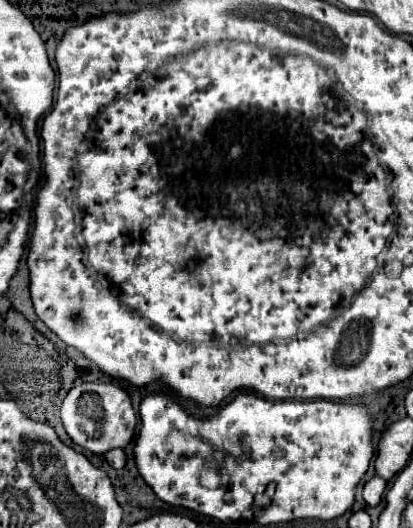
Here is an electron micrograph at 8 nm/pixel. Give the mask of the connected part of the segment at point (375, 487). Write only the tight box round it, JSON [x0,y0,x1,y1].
[363,477,387,505]

